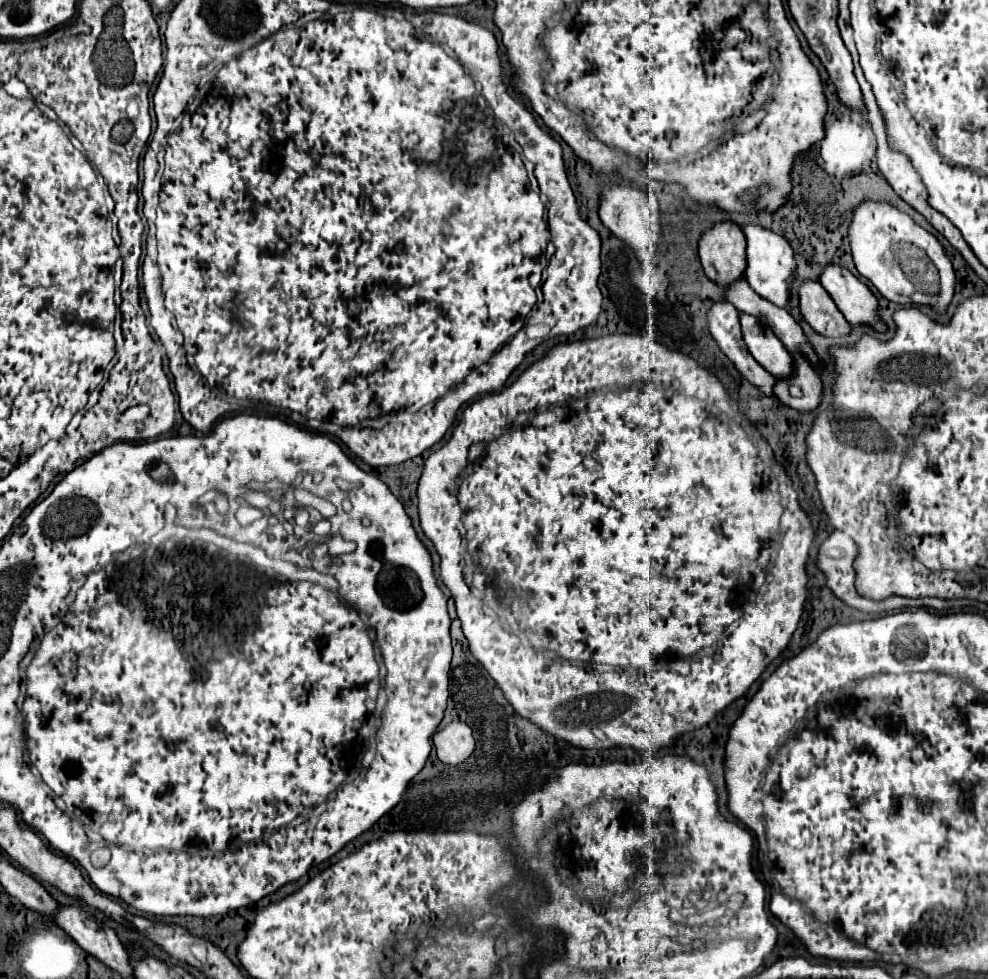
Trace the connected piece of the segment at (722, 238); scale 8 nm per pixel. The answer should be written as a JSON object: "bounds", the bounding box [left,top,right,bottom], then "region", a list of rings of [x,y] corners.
{"bounds":[700,220,746,288],"region":[[[724,220],[710,226],[700,242],[700,262],[710,280],[714,280],[720,288],[726,288],[732,280],[742,278],[746,268],[746,240],[736,222]]]}

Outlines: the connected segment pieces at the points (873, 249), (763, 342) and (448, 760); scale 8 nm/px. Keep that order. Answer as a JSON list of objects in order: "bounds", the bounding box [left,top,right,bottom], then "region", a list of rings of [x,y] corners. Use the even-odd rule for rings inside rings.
[{"bounds":[848,198,954,312],"region":[[[862,198],[862,200],[860,200],[860,202],[858,202],[858,204],[856,204],[856,206],[854,206],[854,208],[852,208],[852,222],[850,222],[850,228],[848,228],[848,240],[850,240],[850,248],[852,248],[852,258],[854,258],[854,264],[856,264],[856,270],[858,270],[858,272],[860,272],[860,276],[864,276],[864,278],[868,278],[868,280],[870,280],[870,282],[872,282],[872,284],[874,284],[874,286],[876,286],[876,288],[878,288],[878,292],[880,292],[880,294],[882,294],[882,296],[884,296],[884,298],[888,298],[888,300],[892,300],[892,302],[898,302],[898,304],[930,304],[930,302],[932,302],[932,304],[934,304],[934,308],[936,308],[936,310],[938,310],[938,312],[944,312],[944,310],[946,310],[946,306],[948,306],[948,304],[950,304],[950,300],[952,300],[952,294],[954,294],[954,270],[952,270],[952,264],[950,264],[950,260],[948,260],[948,256],[946,256],[946,254],[944,254],[944,248],[942,248],[942,244],[940,244],[940,242],[938,242],[938,240],[936,240],[936,238],[934,238],[934,236],[932,236],[932,234],[930,234],[930,232],[926,232],[926,230],[924,230],[924,228],[922,228],[922,226],[918,226],[918,224],[916,224],[916,222],[914,222],[914,220],[912,220],[912,218],[910,218],[910,216],[908,216],[908,214],[906,214],[906,212],[902,212],[902,210],[898,210],[898,208],[896,208],[896,206],[892,206],[892,204],[890,204],[890,202],[882,202],[882,200],[872,200],[872,198]],[[910,242],[912,242],[912,244],[916,244],[916,246],[920,246],[920,248],[922,248],[922,250],[926,250],[926,254],[928,254],[928,256],[930,256],[930,260],[932,260],[932,262],[934,262],[934,266],[936,266],[936,268],[938,268],[938,272],[940,272],[940,292],[938,292],[938,294],[936,294],[936,296],[932,296],[932,300],[930,300],[930,298],[928,298],[928,294],[924,294],[924,292],[920,292],[920,290],[916,290],[916,288],[914,288],[914,284],[912,284],[912,282],[908,282],[908,280],[906,280],[906,276],[904,276],[904,274],[902,274],[902,270],[900,270],[900,266],[898,266],[898,262],[896,262],[896,258],[898,258],[898,254],[902,254],[902,252],[908,252],[908,246],[906,246],[906,244],[910,244]]]},{"bounds":[738,312,792,378],"region":[[[740,312],[738,318],[742,326],[742,338],[754,360],[764,366],[774,378],[788,376],[788,372],[792,372],[792,356],[784,344],[780,344],[780,338],[746,312]]]},{"bounds":[432,722,474,764],"region":[[[450,722],[442,730],[438,730],[432,740],[436,754],[444,764],[460,764],[474,752],[472,730],[466,722]]]}]

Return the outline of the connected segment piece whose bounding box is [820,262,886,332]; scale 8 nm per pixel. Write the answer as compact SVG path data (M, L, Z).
M830 262L820 274L820 284L826 288L826 292L848 322L870 324L878 332L886 330L876 314L876 296L850 270Z

